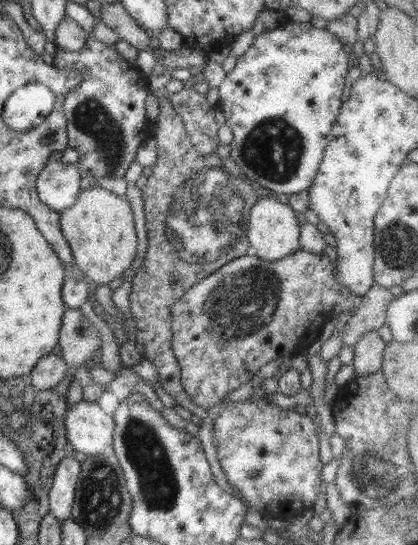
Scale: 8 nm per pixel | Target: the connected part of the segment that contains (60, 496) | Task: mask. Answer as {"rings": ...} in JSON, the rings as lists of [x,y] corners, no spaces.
{"rings":[[[72,456],[62,458],[56,466],[56,474],[49,493],[49,514],[60,524],[71,518],[78,472],[80,462]]]}

